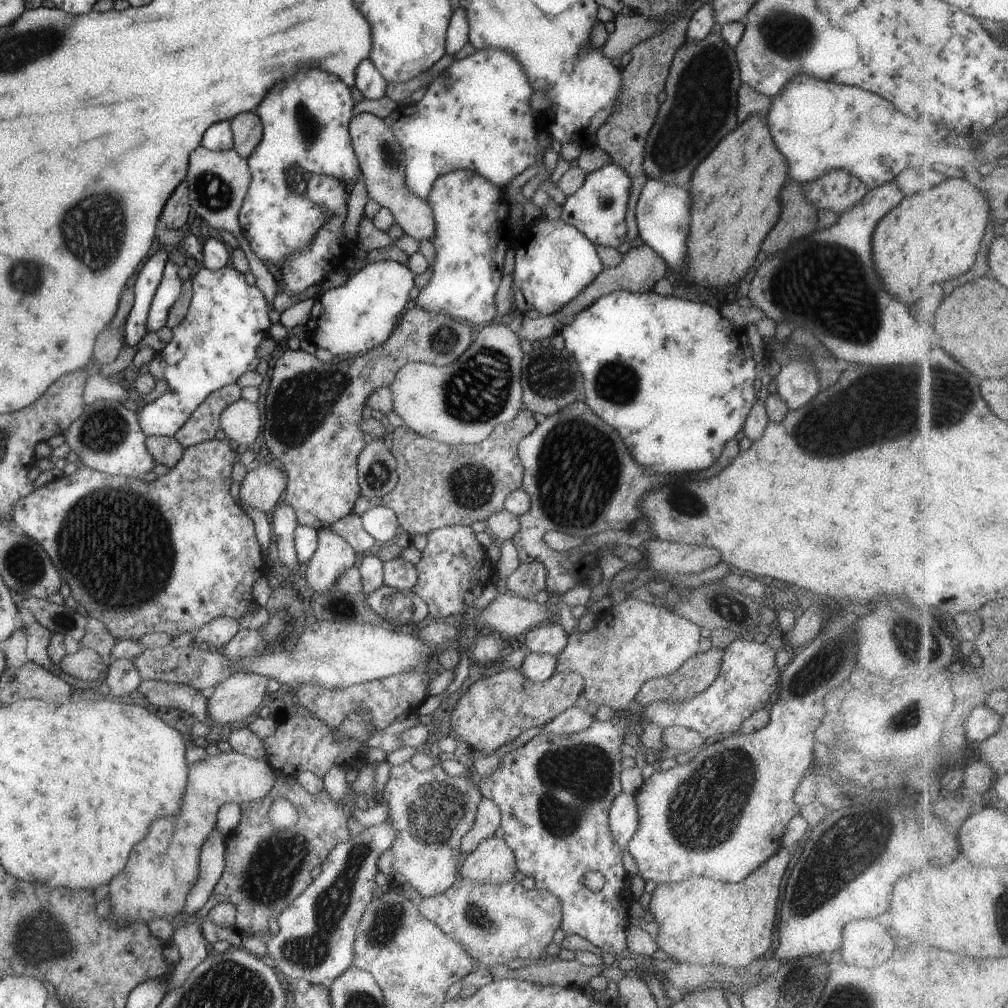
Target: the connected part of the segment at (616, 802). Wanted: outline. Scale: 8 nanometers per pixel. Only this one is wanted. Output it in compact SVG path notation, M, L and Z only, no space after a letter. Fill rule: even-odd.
M620 793L612 801L608 822L611 835L623 854L628 849L630 839L636 832L638 819L635 794Z

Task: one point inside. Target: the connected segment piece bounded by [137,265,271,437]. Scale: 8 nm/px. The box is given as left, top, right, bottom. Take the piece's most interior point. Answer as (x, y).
(218, 340)

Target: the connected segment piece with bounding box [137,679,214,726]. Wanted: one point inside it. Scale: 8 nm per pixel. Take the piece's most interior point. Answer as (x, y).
(168, 695)

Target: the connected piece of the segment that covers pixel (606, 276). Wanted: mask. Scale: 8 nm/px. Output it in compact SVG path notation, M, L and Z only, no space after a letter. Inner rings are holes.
M646 243L638 247L632 247L623 259L615 267L604 267L598 276L581 292L574 300L571 300L566 306L562 306L554 315L560 319L564 325L572 322L579 312L587 309L594 304L599 298L605 297L614 291L630 291L631 293L643 293L650 291L654 286L654 282L666 272L666 262L662 262L662 258L657 252L649 247Z

